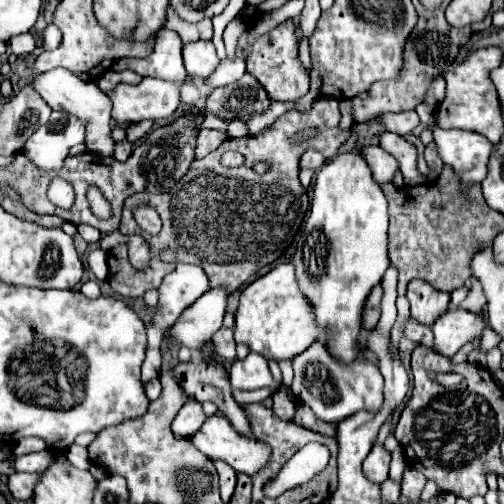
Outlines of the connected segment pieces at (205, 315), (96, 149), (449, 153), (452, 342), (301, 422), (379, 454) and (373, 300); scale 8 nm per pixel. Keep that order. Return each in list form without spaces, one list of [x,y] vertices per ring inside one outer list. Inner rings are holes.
[[[224,288],[208,290],[206,294],[202,294],[180,314],[176,324],[168,330],[170,342],[176,346],[186,346],[190,350],[200,350],[222,326],[226,300],[228,294]]]
[[[54,68],[54,70],[50,70],[42,76],[32,78],[32,86],[40,92],[40,96],[46,102],[52,102],[52,110],[64,110],[64,112],[76,114],[80,120],[88,120],[88,126],[86,126],[86,148],[88,151],[98,154],[100,158],[114,156],[116,142],[110,138],[110,132],[112,132],[110,130],[112,102],[94,82],[84,82],[64,68]]]
[[[434,128],[434,140],[444,164],[450,164],[464,184],[480,182],[488,174],[492,142],[478,132]]]
[[[456,308],[444,312],[432,326],[434,332],[434,348],[442,356],[454,356],[464,344],[476,342],[482,338],[486,328],[486,318],[474,312]]]
[[[296,402],[296,416],[294,422],[302,428],[320,432],[324,436],[336,436],[336,424],[326,424],[320,418],[316,418],[316,414],[312,414],[312,410],[304,404],[304,402]]]
[[[374,444],[374,448],[364,460],[364,476],[374,484],[382,484],[388,478],[388,464],[390,464],[390,452],[386,452],[384,446]]]
[[[374,286],[372,292],[366,298],[364,304],[364,312],[362,312],[362,328],[364,330],[372,330],[378,324],[380,318],[380,298],[382,298],[382,286]]]

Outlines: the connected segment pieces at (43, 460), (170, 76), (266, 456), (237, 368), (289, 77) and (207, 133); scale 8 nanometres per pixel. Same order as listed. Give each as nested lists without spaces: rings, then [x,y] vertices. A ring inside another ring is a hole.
[[[48,450],[36,452],[36,454],[26,454],[20,458],[14,458],[14,470],[16,472],[42,472],[44,468],[48,468],[48,464],[54,462],[54,454]]]
[[[162,28],[156,34],[154,52],[146,58],[120,58],[114,70],[132,70],[140,76],[152,76],[160,80],[186,80],[186,68],[182,64],[182,40],[174,30]]]
[[[212,416],[204,422],[204,426],[190,436],[190,440],[198,446],[198,450],[202,454],[206,454],[210,460],[224,460],[226,464],[230,464],[236,472],[244,472],[248,476],[260,472],[268,462],[270,462],[270,456],[272,456],[272,450],[266,442],[260,442],[256,440],[254,436],[244,436],[240,434],[238,430],[232,428],[232,424],[226,420],[226,418],[218,418],[218,416]]]
[[[250,352],[244,360],[234,360],[230,368],[230,384],[238,390],[258,390],[258,388],[276,388],[268,360],[256,352]]]
[[[288,18],[288,20],[280,22],[268,34],[258,36],[250,46],[250,56],[246,60],[248,72],[254,74],[254,78],[266,88],[266,92],[270,94],[272,100],[302,98],[310,86],[310,76],[298,58],[298,38],[296,38],[294,30],[296,30],[294,20]]]
[[[202,128],[198,134],[198,142],[196,142],[196,158],[204,158],[208,152],[216,150],[226,138],[228,138],[226,130]]]

